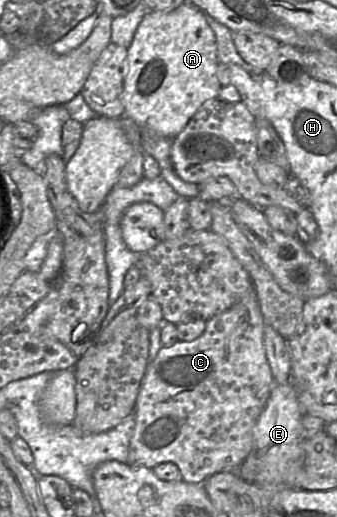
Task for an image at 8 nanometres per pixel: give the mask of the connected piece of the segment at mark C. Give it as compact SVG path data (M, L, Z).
M252 288L249 294L243 297L240 302L236 303L226 311L208 319L203 333L196 339L191 341L177 340L170 346L162 346L154 360L149 363L146 374L143 377L139 388L135 405L135 427L130 440L127 461L130 466L144 466L153 469L160 463L173 462L179 467L183 481L190 483L203 483L208 477L215 473L224 470L230 471L241 465L253 449L254 426L266 405L271 390L276 384L264 348L263 337L265 324L266 322L255 290Z

